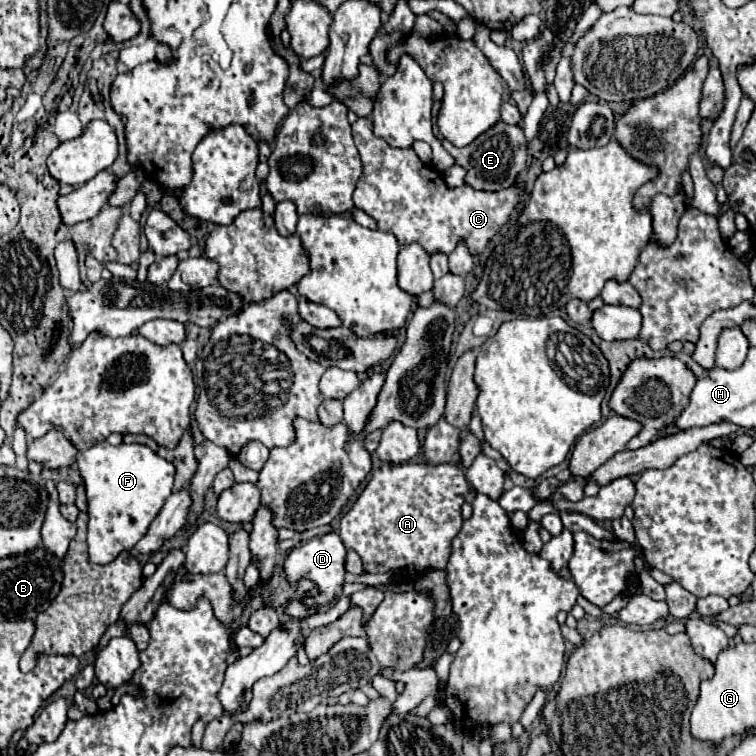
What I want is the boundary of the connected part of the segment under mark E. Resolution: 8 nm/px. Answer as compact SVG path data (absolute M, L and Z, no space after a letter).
M498 121L496 125L492 125L492 129L484 131L480 137L476 137L476 141L472 141L462 149L454 147L446 139L442 139L442 147L456 159L458 165L466 167L468 171L466 183L472 185L474 189L486 189L486 191L500 191L510 187L518 179L528 159L524 131L520 129L520 125L508 125L504 121Z

